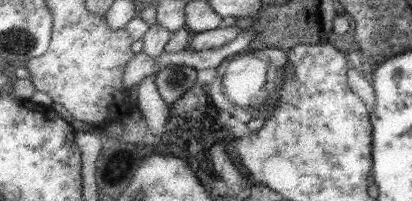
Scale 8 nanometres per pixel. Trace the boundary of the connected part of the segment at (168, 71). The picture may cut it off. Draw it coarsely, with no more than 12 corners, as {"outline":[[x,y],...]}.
{"outline":[[168,64],[156,86],[169,105],[196,82],[197,70]]}

